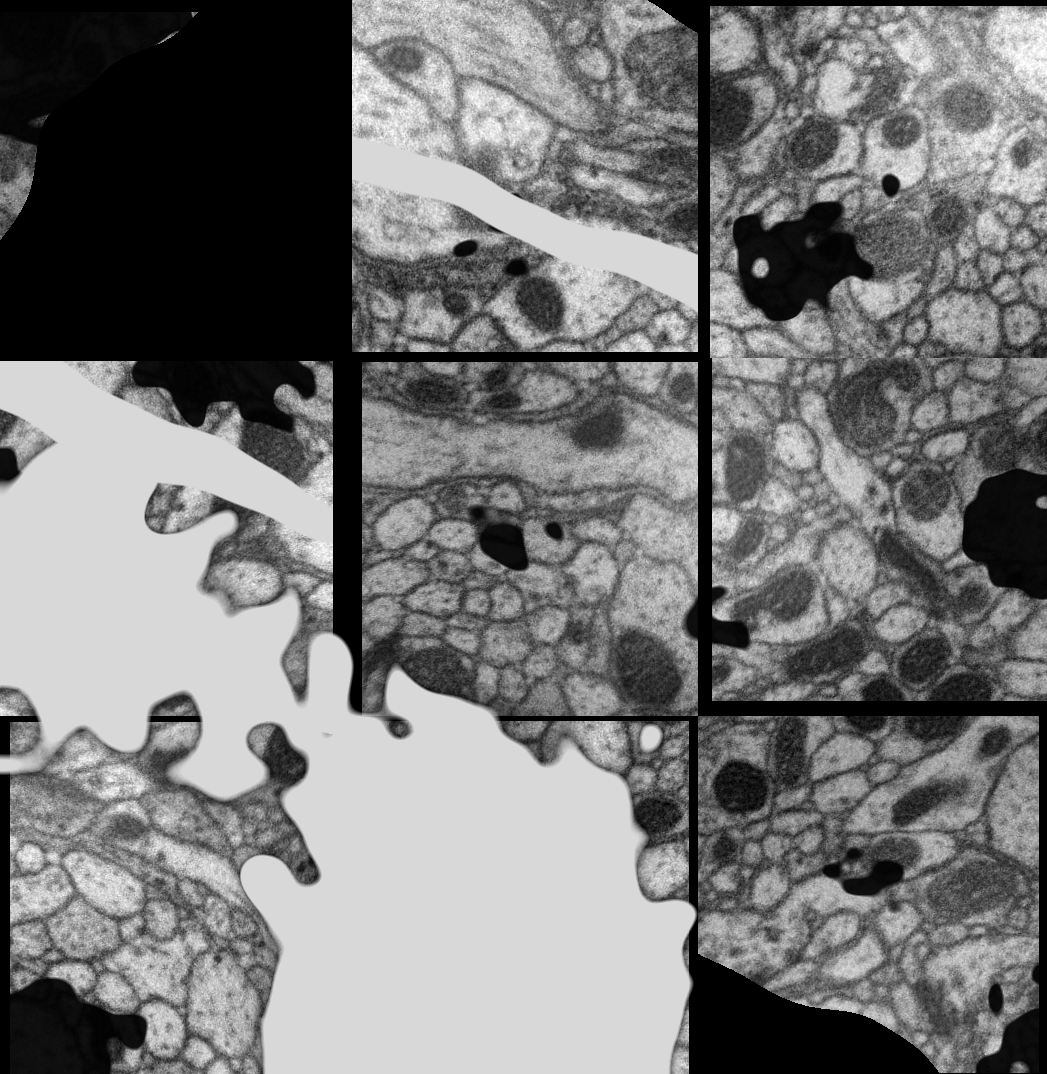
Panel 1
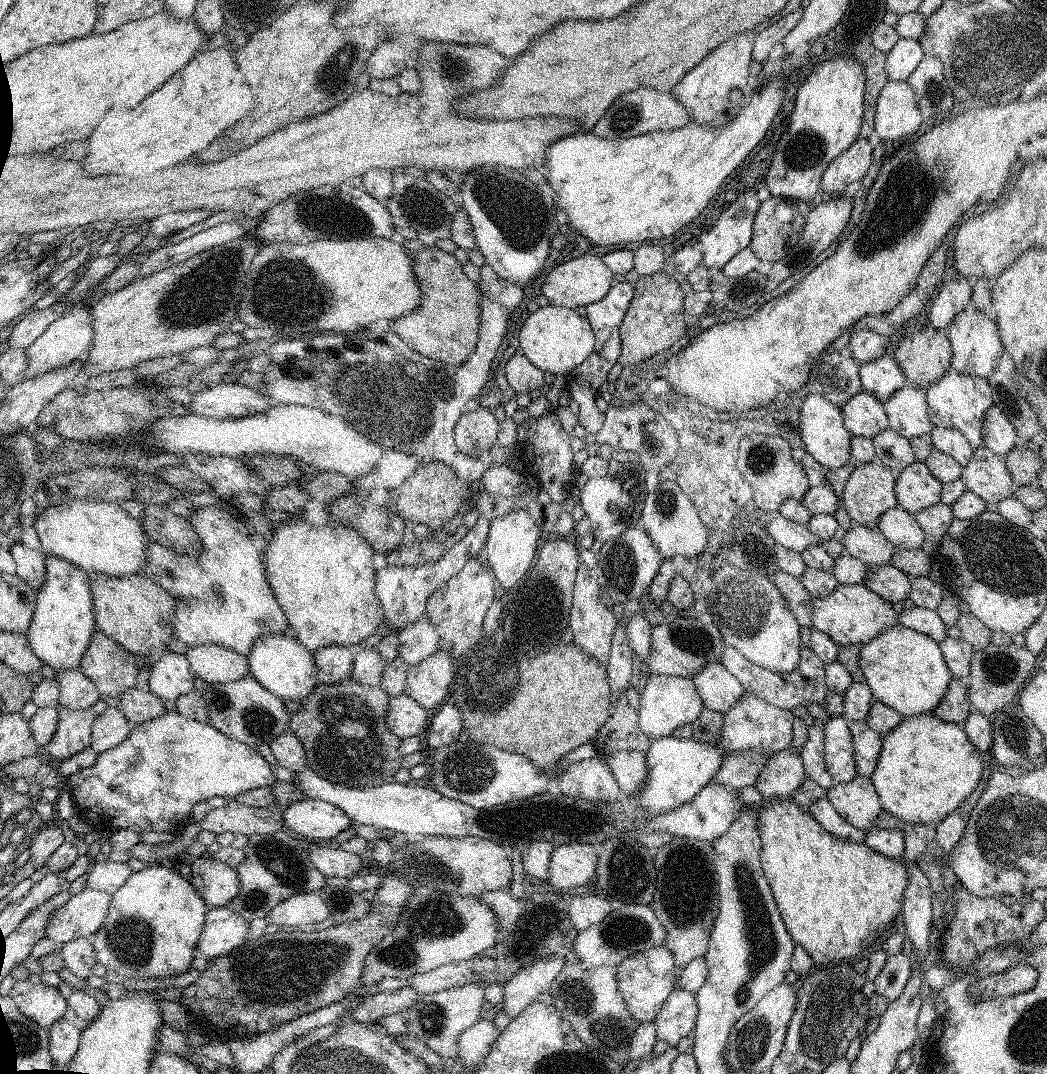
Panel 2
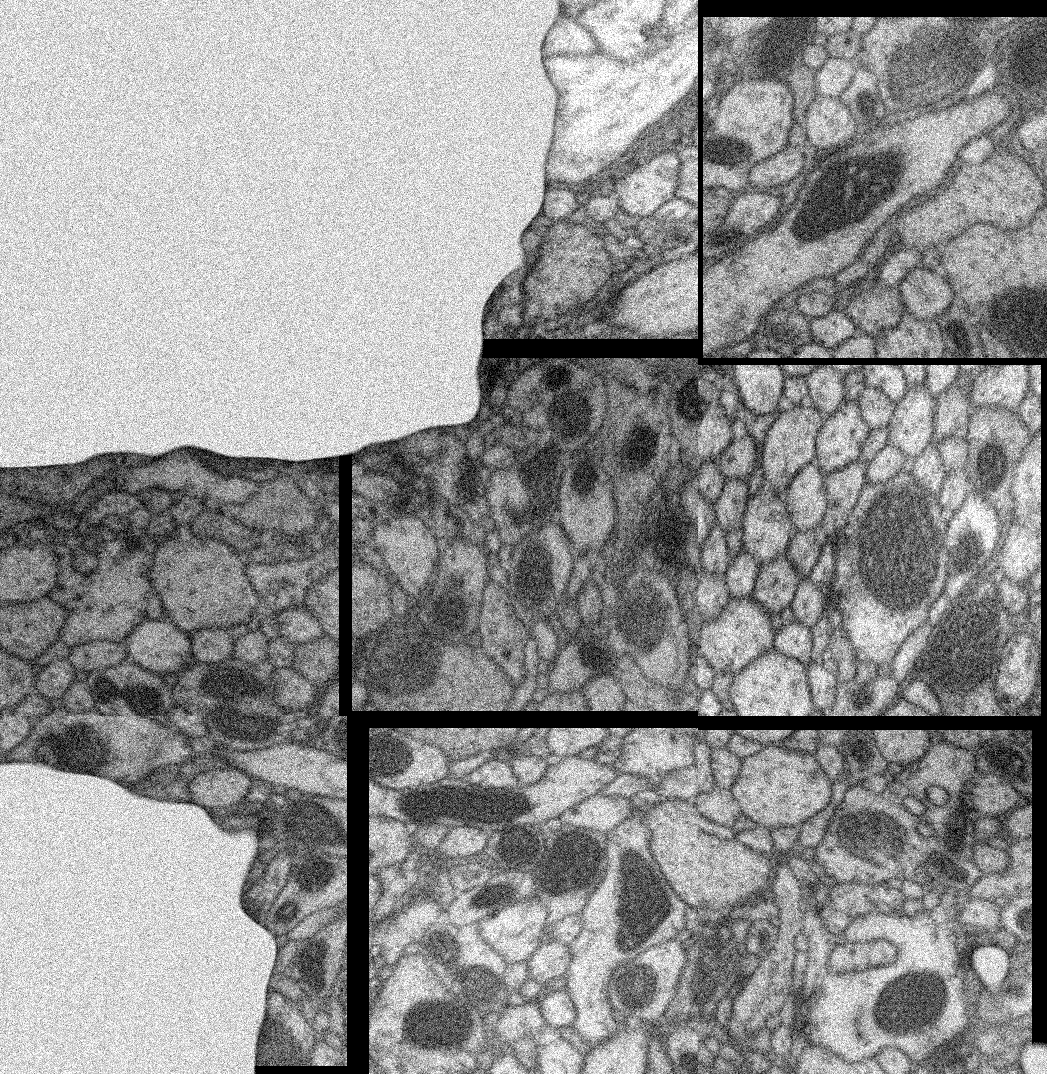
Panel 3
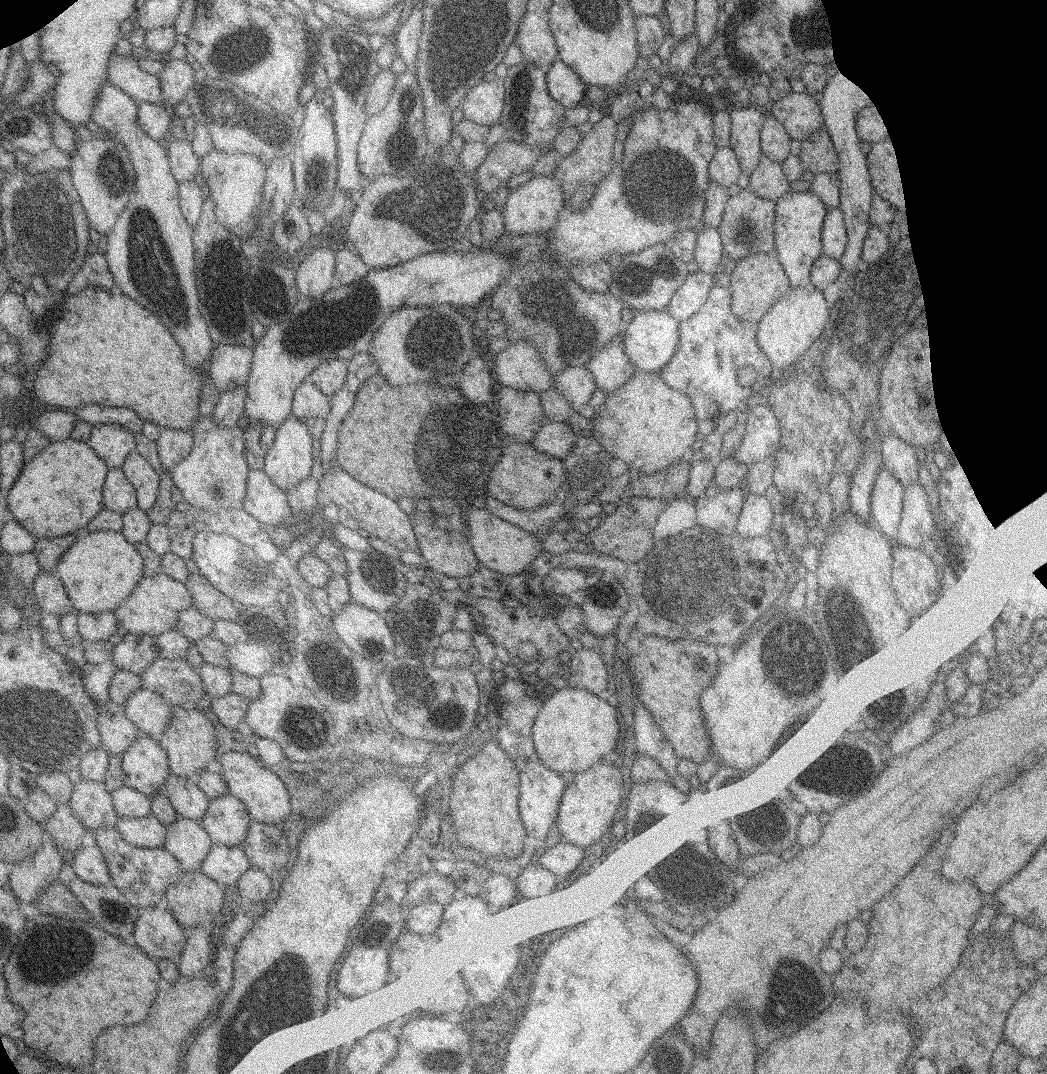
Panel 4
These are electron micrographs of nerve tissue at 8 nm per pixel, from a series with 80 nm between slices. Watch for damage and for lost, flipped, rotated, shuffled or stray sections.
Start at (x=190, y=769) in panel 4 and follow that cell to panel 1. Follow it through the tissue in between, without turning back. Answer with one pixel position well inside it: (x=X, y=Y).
(x=395, y=577)

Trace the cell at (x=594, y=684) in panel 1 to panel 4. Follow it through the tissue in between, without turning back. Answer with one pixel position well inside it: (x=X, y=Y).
(x=27, y=878)

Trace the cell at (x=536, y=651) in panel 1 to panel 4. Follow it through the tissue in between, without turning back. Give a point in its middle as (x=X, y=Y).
(x=63, y=830)

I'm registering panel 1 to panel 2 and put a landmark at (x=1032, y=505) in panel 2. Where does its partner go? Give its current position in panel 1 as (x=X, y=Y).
(x=505, y=692)

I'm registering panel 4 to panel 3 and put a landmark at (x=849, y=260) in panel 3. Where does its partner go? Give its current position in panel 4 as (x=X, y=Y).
(x=242, y=947)

